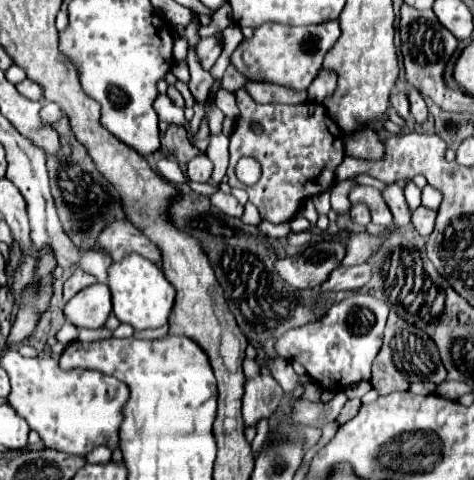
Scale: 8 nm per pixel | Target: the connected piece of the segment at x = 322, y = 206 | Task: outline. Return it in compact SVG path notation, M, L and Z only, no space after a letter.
M325 192L312 198L318 214L327 215L331 210L330 193Z

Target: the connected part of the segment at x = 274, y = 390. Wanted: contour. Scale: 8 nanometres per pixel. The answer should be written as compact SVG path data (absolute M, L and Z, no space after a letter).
M261 373L261 377L253 377L253 381L247 381L243 397L245 427L255 427L261 419L269 419L277 411L281 399L283 389L271 375Z

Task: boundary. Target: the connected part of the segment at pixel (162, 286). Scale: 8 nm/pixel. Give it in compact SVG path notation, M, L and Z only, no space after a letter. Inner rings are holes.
M131 253L121 261L113 261L109 267L107 285L111 289L113 313L121 323L129 323L133 329L157 329L169 321L175 289L153 261L137 253Z

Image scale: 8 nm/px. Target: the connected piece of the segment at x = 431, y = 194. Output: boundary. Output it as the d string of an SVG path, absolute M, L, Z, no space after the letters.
M425 185L423 187L423 195L421 195L421 203L433 211L439 209L439 203L441 203L441 193L437 189L433 189L431 185Z

